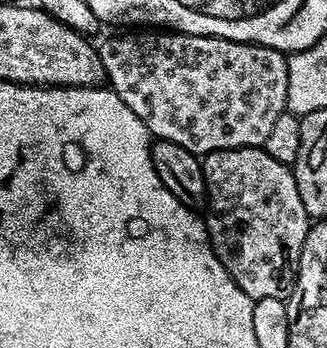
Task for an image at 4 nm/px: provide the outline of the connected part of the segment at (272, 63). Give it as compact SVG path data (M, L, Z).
M167 31L168 33L120 33L117 37L108 37L104 42L99 42L98 52L102 59L102 67L107 84L122 99L122 103L126 103L126 107L130 107L130 111L134 111L134 115L138 115L138 119L142 119L142 123L147 127L149 134L153 138L161 141L169 141L170 143L178 143L178 147L186 147L186 151L197 155L213 153L214 151L222 151L223 149L254 149L263 146L266 135L270 135L270 131L277 121L278 115L282 115L288 109L288 57L281 53L278 49L268 49L264 45L249 45L247 41L231 41L225 37L199 37L193 33L182 33L179 31Z

